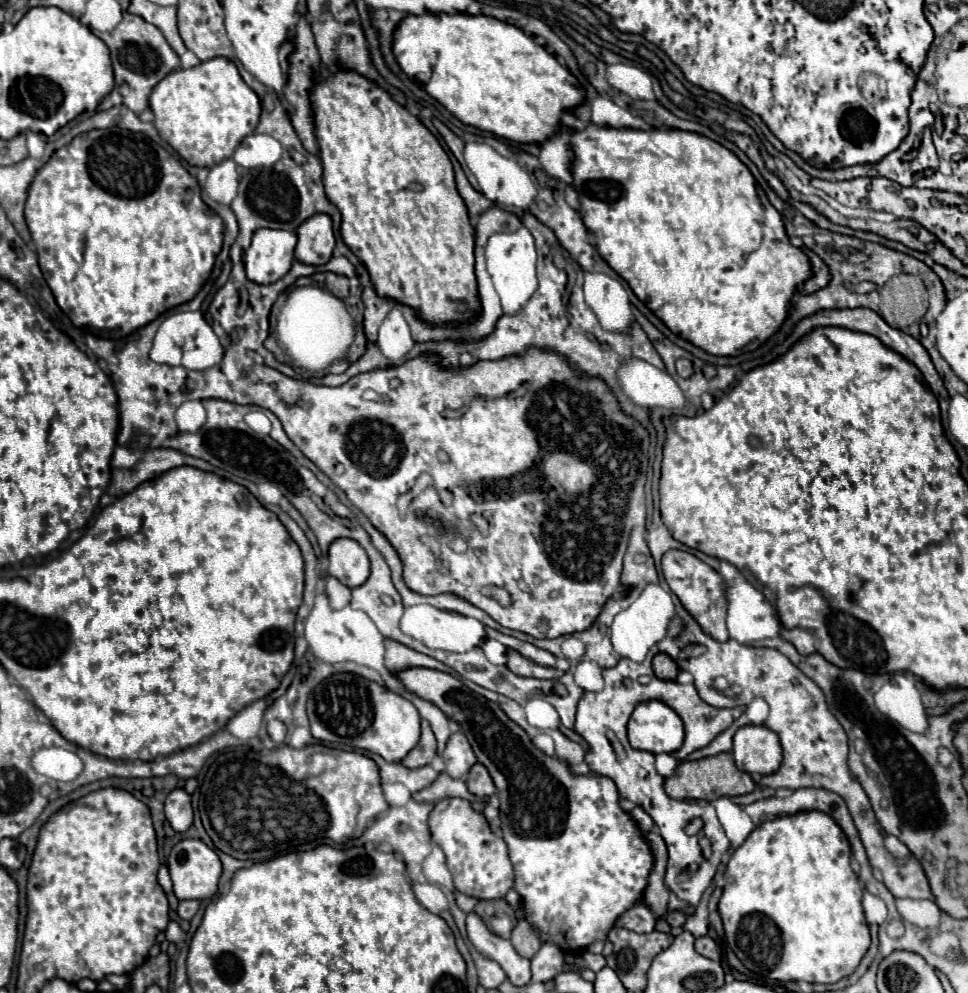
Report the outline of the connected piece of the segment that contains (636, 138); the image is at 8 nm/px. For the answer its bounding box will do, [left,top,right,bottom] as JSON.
[570,123,812,357]

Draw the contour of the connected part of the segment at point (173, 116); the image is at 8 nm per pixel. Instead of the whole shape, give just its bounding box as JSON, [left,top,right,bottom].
[150,57,260,167]

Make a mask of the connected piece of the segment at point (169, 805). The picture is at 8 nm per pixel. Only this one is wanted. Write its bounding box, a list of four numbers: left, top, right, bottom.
[166,789,194,833]

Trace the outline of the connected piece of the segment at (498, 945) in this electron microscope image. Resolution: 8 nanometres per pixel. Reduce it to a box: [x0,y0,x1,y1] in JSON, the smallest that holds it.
[466,913,530,977]

